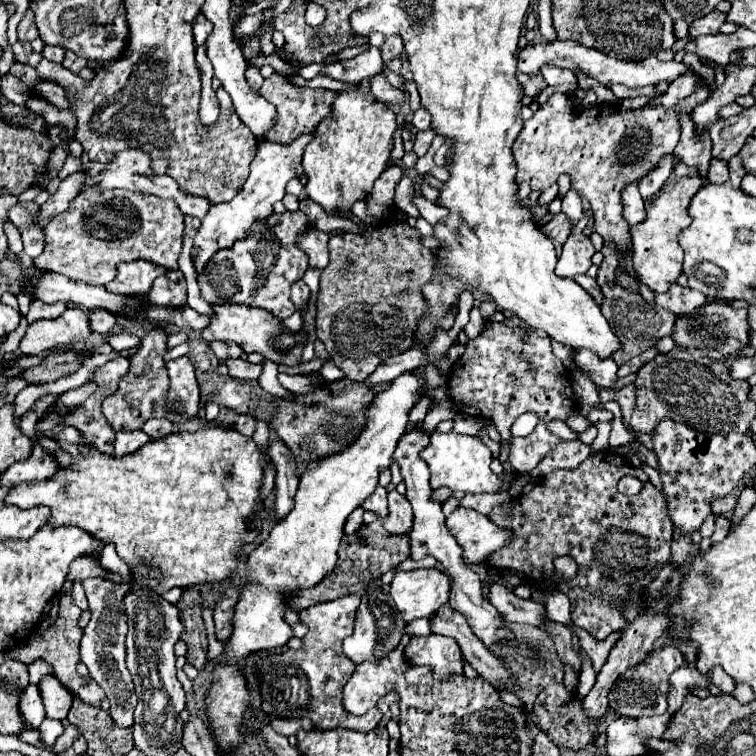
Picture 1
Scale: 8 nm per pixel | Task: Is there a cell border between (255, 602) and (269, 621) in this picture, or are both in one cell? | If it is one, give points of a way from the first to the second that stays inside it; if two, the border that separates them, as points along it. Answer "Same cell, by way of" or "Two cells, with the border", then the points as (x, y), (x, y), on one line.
Same cell, by way of (259, 613)

